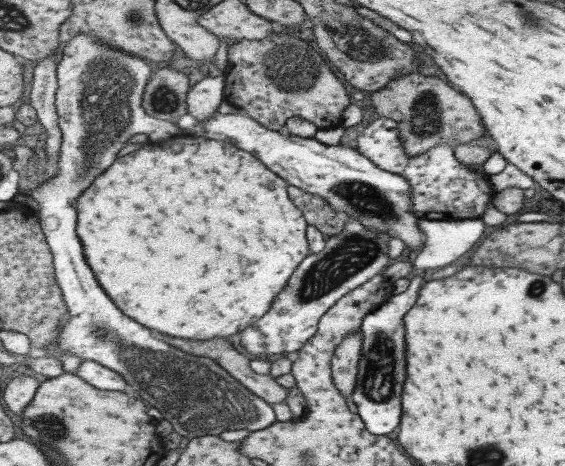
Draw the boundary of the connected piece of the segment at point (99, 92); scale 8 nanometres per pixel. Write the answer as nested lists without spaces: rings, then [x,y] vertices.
[[[91,32],[76,35],[76,38],[68,45],[62,46],[62,59],[57,70],[59,88],[57,91],[56,106],[59,114],[59,123],[63,133],[61,147],[61,160],[59,161],[58,177],[46,181],[32,189],[30,202],[39,204],[39,219],[43,232],[47,235],[47,242],[54,252],[55,276],[59,286],[63,288],[63,298],[69,310],[69,319],[64,330],[57,337],[57,345],[61,351],[69,351],[82,359],[94,360],[104,364],[110,369],[116,370],[127,379],[139,397],[145,399],[158,416],[168,420],[182,437],[190,440],[207,435],[220,435],[224,431],[236,431],[236,429],[248,429],[251,432],[266,429],[273,426],[278,419],[273,404],[262,399],[253,391],[250,391],[240,380],[226,371],[215,359],[206,356],[189,354],[180,348],[174,347],[160,338],[154,339],[148,327],[128,317],[119,304],[115,302],[102,289],[98,283],[94,271],[90,269],[84,245],[76,233],[79,211],[77,208],[80,197],[100,177],[104,171],[108,171],[114,161],[118,159],[118,153],[128,145],[128,141],[134,135],[145,133],[150,141],[168,140],[184,134],[184,130],[178,124],[156,119],[148,115],[144,108],[144,92],[147,89],[148,79],[152,76],[150,62],[144,57],[130,56],[128,52],[122,52],[118,48],[112,48],[104,42],[100,42]]]

